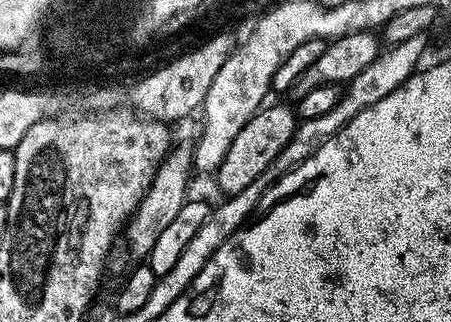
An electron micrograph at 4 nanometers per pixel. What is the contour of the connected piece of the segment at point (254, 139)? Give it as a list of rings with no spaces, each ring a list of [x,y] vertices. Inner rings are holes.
[[[268,104],[258,108],[252,118],[243,125],[239,134],[236,134],[231,142],[221,164],[216,168],[217,184],[222,188],[225,196],[234,196],[239,194],[239,190],[251,186],[251,182],[255,182],[255,178],[259,178],[259,174],[263,174],[263,170],[267,170],[267,166],[271,166],[277,152],[283,150],[283,146],[287,146],[287,142],[291,142],[291,138],[297,130],[299,117],[290,105],[288,108],[285,104]]]

